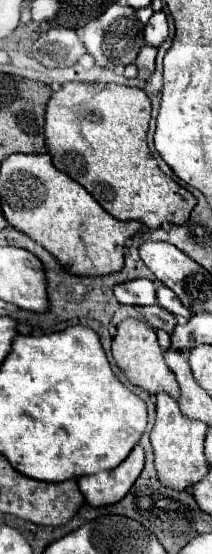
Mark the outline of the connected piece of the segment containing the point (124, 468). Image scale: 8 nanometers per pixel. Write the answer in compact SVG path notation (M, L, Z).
M135 445L129 457L119 467L79 477L77 483L81 493L85 495L85 501L93 507L103 507L123 499L123 495L127 495L131 485L137 481L143 469L143 461L143 447Z

